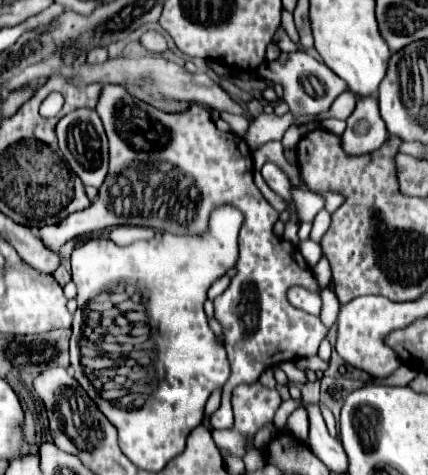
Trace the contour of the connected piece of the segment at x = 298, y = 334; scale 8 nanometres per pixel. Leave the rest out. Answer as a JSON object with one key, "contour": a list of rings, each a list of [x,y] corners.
{"contour":[[[104,84],[104,92],[100,94],[100,102],[96,106],[98,116],[104,122],[106,136],[110,140],[110,170],[106,176],[106,182],[100,186],[98,198],[92,202],[90,208],[82,212],[68,214],[60,224],[44,226],[36,232],[36,236],[50,248],[52,252],[58,252],[62,244],[92,234],[104,228],[122,226],[122,224],[136,224],[136,226],[148,226],[160,232],[170,234],[182,234],[182,236],[196,236],[204,234],[208,230],[208,218],[214,208],[232,204],[234,208],[240,208],[244,214],[244,224],[240,228],[238,236],[239,256],[236,262],[236,276],[232,278],[230,286],[222,296],[214,300],[216,320],[224,326],[224,346],[228,352],[228,360],[232,364],[232,376],[226,382],[222,390],[222,404],[212,416],[214,428],[230,428],[232,418],[232,406],[230,396],[232,390],[240,384],[256,384],[260,374],[266,368],[272,368],[274,364],[296,360],[296,358],[308,358],[316,356],[320,342],[328,334],[328,326],[322,324],[322,320],[314,314],[308,314],[300,308],[294,308],[288,302],[288,288],[302,286],[312,292],[320,292],[318,280],[312,272],[312,268],[302,258],[300,250],[276,236],[272,232],[272,226],[278,220],[278,212],[266,202],[266,198],[256,188],[252,174],[254,174],[254,160],[252,152],[244,138],[232,134],[232,132],[220,132],[216,130],[208,110],[204,110],[198,104],[192,104],[192,108],[184,114],[166,114],[162,110],[156,110],[140,100],[132,100],[132,96],[122,86]]]}

